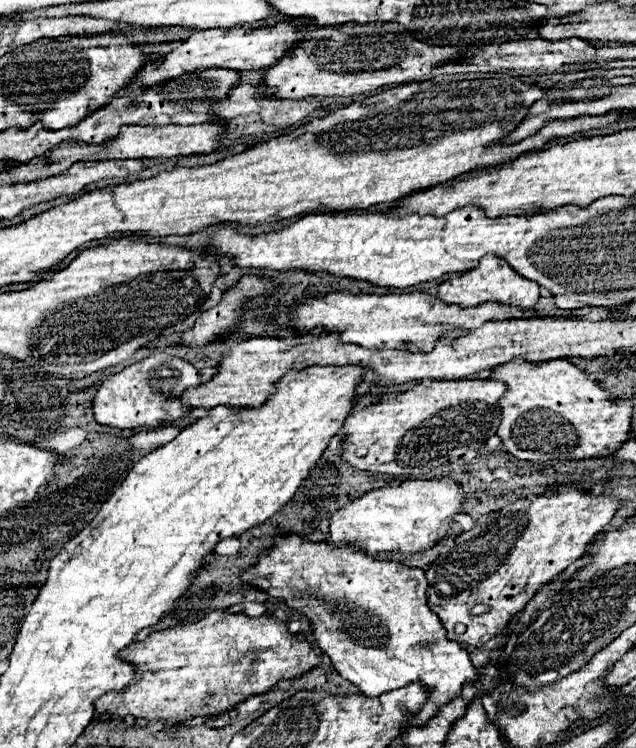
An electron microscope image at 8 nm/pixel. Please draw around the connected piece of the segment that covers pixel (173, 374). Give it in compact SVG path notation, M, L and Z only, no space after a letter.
M153 354L109 376L93 400L93 414L99 424L113 428L157 428L165 422L181 420L181 394L185 388L199 384L199 372L193 364L169 354Z

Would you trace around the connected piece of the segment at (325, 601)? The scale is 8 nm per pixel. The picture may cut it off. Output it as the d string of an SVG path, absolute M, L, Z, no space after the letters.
M295 534L277 538L275 546L263 554L251 570L241 576L245 582L269 592L273 598L283 600L287 606L303 612L313 622L313 632L319 648L331 658L335 670L351 680L359 690L373 698L389 690L403 688L411 682L421 682L429 688L427 702L417 714L407 714L407 726L425 726L437 712L461 696L461 690L467 682L479 678L477 668L471 662L469 652L447 640L447 632L435 612L427 606L427 580L423 570L409 568L399 562L377 560L353 546L329 546L327 542L305 542Z

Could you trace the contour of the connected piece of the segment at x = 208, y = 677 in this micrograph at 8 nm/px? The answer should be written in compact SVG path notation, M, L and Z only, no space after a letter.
M213 610L199 622L151 632L145 640L133 642L123 648L119 656L135 664L135 678L129 682L127 688L101 696L95 702L95 712L109 712L111 716L119 718L133 714L135 718L159 720L163 724L183 724L187 718L193 716L223 714L247 696L267 692L275 682L283 678L299 678L319 664L319 656L315 654L311 644L297 634L291 634L287 622L275 620L271 614L249 618L245 612L231 614L229 610Z

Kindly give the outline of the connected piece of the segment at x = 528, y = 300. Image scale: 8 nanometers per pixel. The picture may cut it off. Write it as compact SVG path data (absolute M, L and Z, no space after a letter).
M487 254L487 256L481 258L481 262L479 262L477 268L441 282L437 296L443 302L447 302L447 304L459 304L461 308L481 306L485 302L497 302L497 304L519 306L519 308L531 310L537 304L537 300L539 300L539 292L541 292L541 288L533 280L527 280L527 278L519 276L515 270L509 268L509 264L503 258Z

